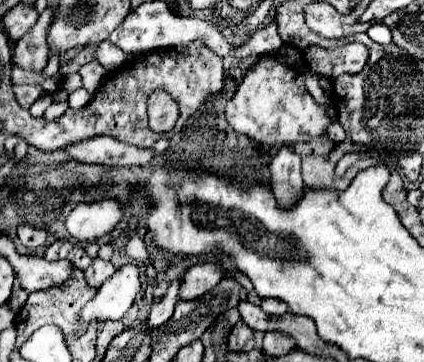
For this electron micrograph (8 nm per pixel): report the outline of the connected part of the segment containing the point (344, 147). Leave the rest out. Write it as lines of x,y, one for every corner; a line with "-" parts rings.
344,139
342,143
334,145
334,149
328,153
328,157
326,155
324,157
322,155
306,155
302,159
304,183
314,189
322,189
322,187
342,189
342,179
338,179
334,175
334,167
346,151
352,151
352,145
354,143
350,139

